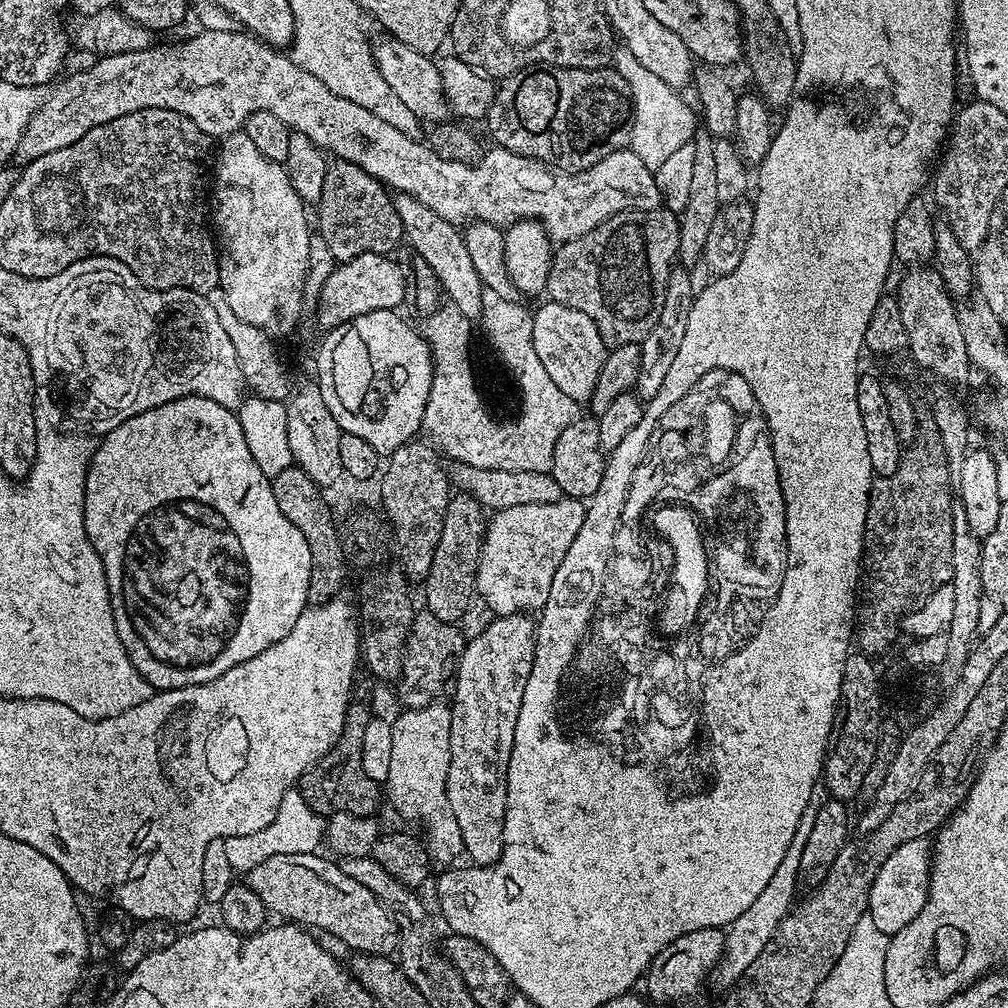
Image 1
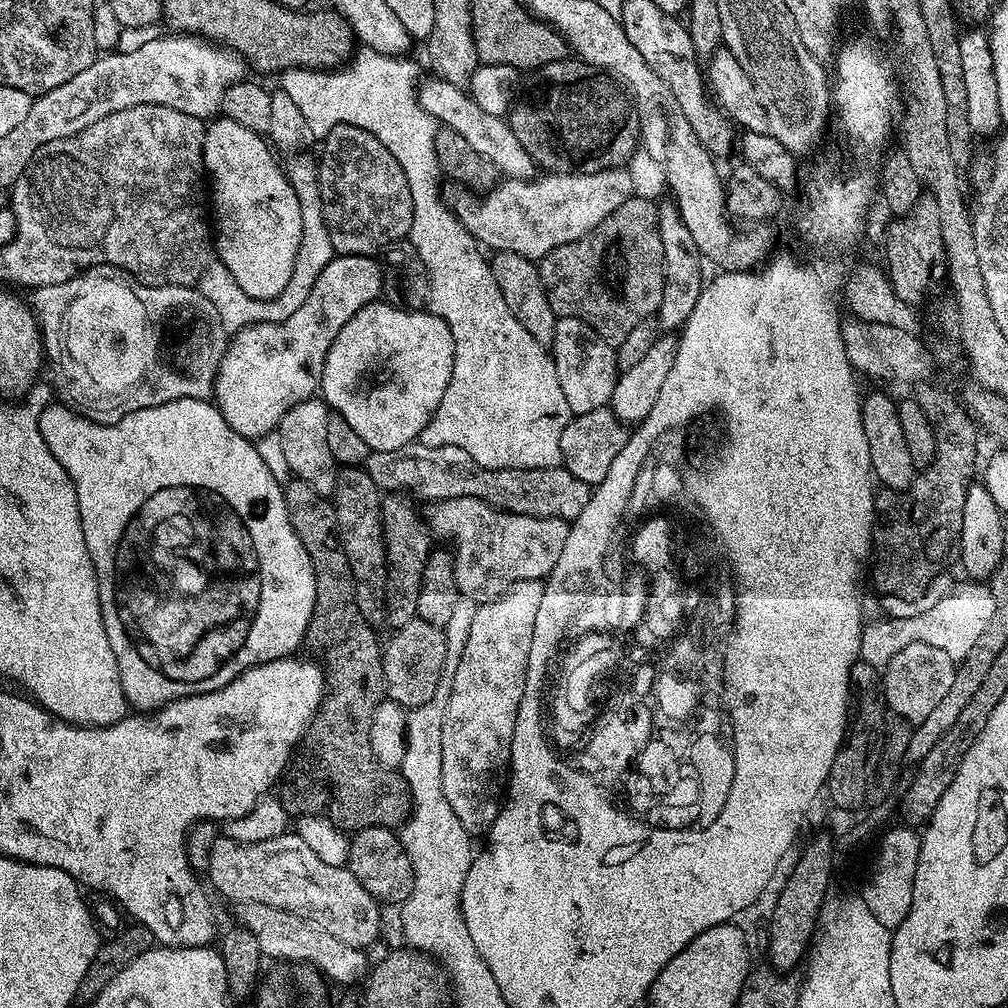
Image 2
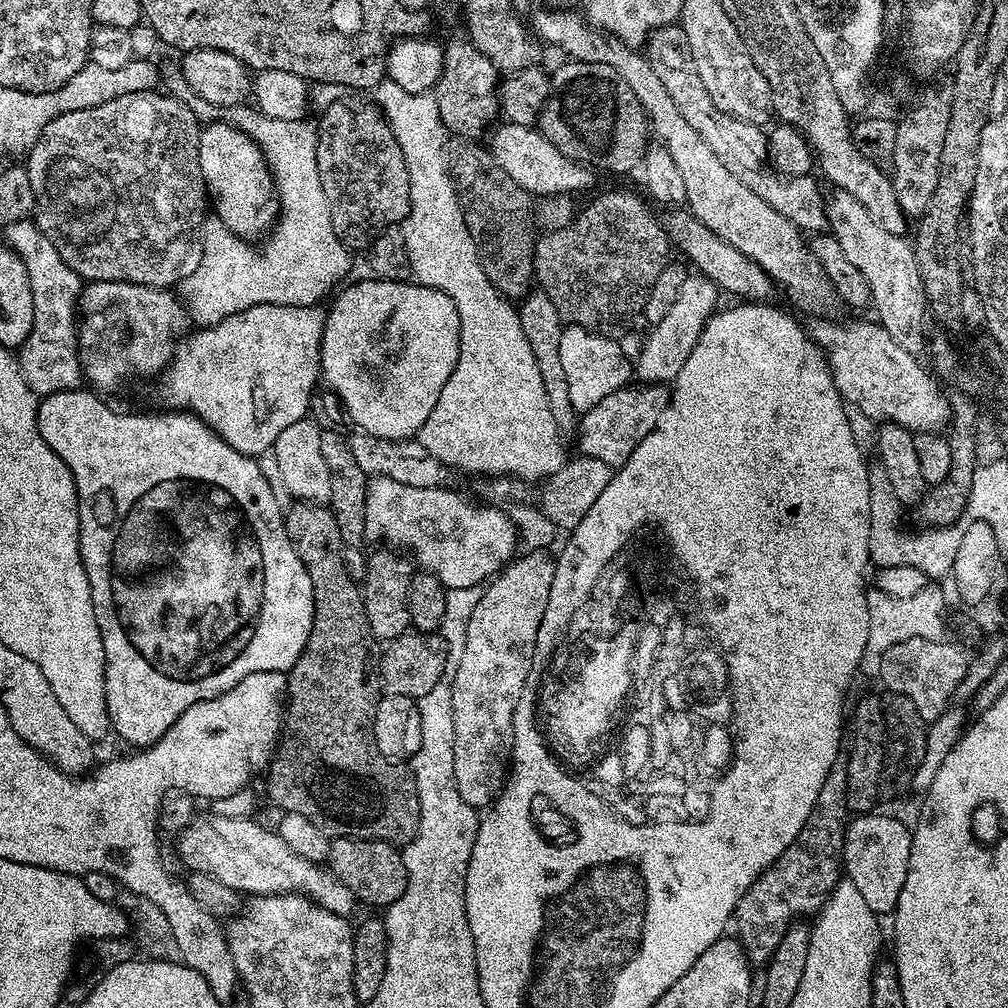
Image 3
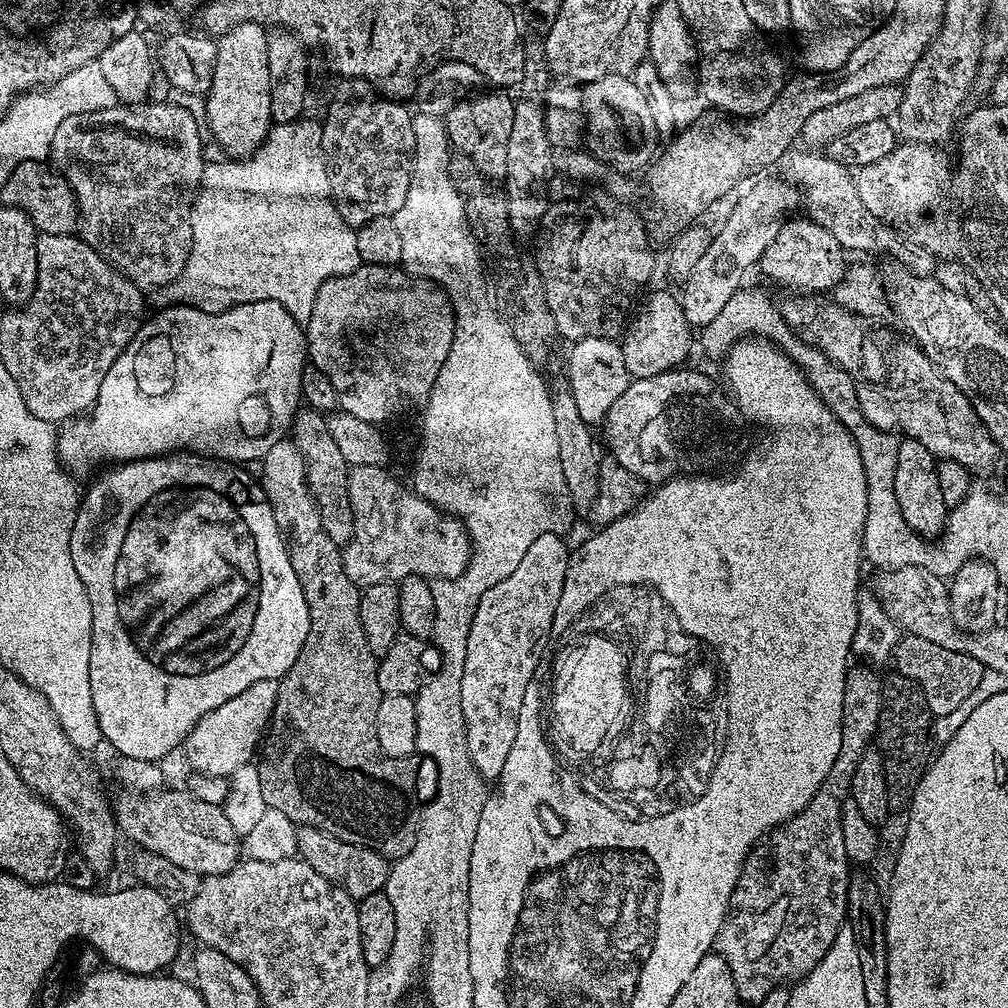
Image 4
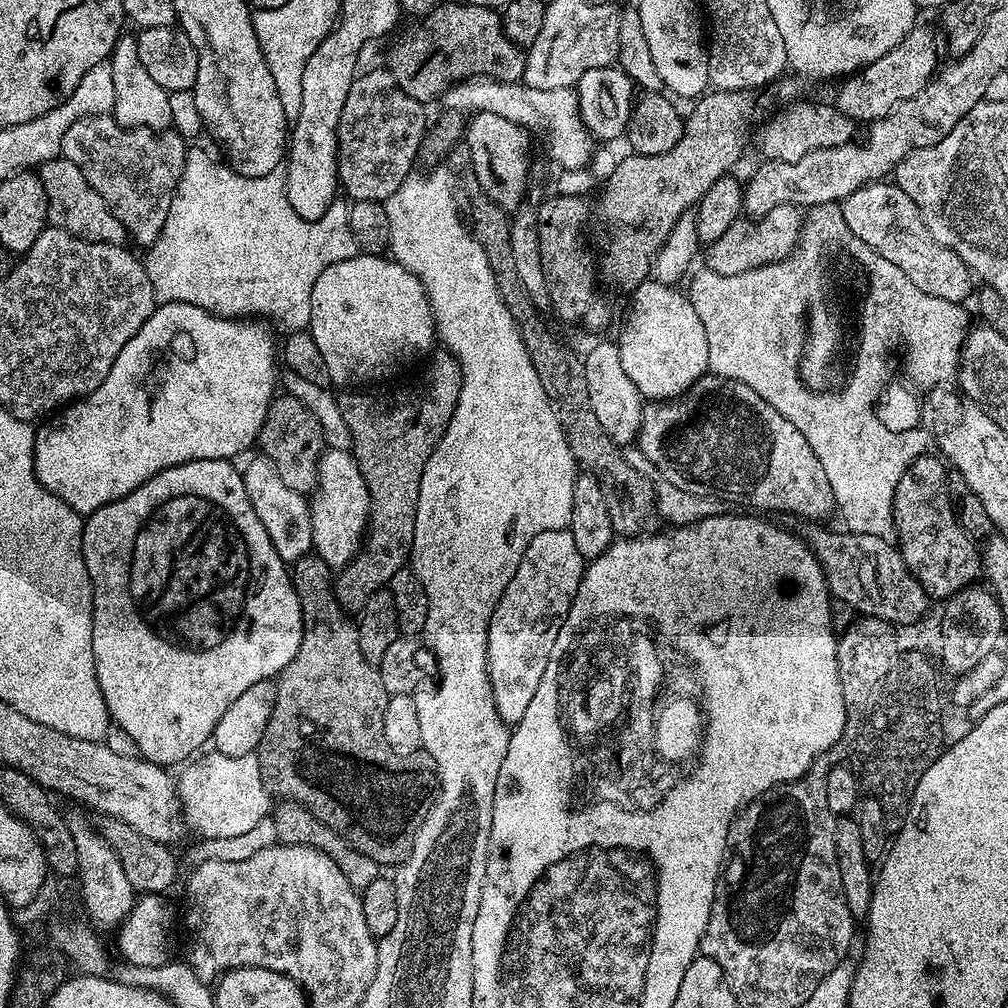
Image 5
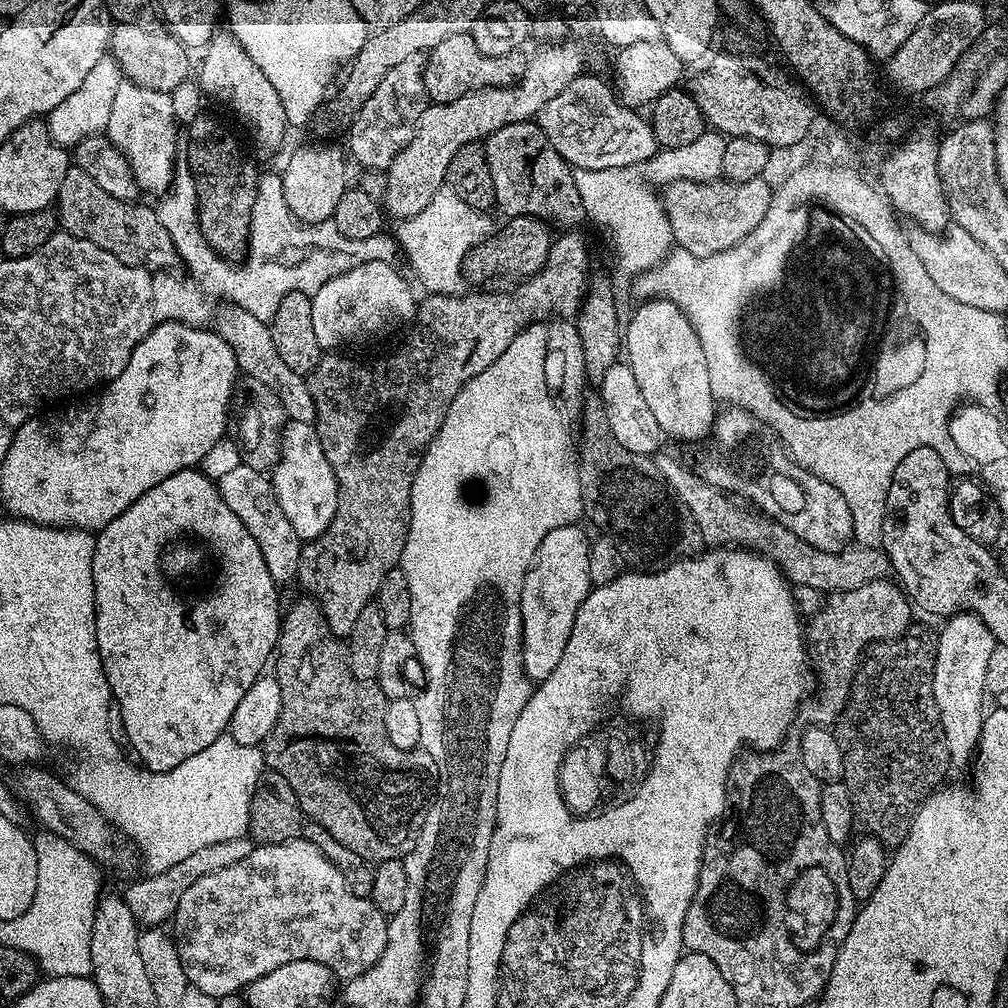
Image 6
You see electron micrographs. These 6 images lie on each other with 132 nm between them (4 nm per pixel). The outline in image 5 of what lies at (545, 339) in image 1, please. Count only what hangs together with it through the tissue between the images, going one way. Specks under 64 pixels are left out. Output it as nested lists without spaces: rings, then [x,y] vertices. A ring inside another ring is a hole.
[[[619,343],[596,344],[588,353],[583,353],[582,359],[586,370],[586,390],[590,390],[590,406],[594,406],[594,415],[598,418],[598,423],[616,445],[631,445],[639,437],[640,419],[646,401],[640,395],[638,386],[630,382],[626,370],[622,370]]]

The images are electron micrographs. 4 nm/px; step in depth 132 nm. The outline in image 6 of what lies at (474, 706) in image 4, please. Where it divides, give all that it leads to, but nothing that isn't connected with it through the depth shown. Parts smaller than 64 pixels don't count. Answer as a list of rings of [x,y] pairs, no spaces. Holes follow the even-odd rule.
[[[579,523],[558,526],[542,538],[536,557],[522,582],[520,617],[522,618],[522,662],[524,674],[529,680],[545,680],[558,666],[562,650],[570,638],[574,618],[582,602],[594,585],[590,582],[590,536],[580,529]]]

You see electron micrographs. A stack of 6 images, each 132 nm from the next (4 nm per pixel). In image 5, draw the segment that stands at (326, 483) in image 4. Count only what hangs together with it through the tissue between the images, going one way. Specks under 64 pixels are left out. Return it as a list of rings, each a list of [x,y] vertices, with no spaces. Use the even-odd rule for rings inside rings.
[[[280,394],[273,399],[270,410],[266,414],[266,422],[262,422],[258,448],[269,460],[276,463],[278,478],[290,486],[290,490],[301,494],[315,493],[320,478],[320,456],[326,445],[322,426],[318,426],[318,418],[306,410],[298,398]]]

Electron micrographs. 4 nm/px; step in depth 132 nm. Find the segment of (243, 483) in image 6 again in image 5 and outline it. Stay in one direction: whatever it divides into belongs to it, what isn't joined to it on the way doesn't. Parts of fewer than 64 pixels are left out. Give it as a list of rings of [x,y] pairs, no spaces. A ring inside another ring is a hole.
[[[259,454],[251,468],[243,474],[246,486],[246,498],[250,498],[250,506],[254,506],[254,514],[258,514],[258,522],[266,526],[266,534],[270,534],[270,542],[274,542],[274,550],[286,562],[294,562],[298,558],[309,555],[312,547],[312,514],[310,504],[301,493],[290,490],[282,478],[278,478],[278,469],[273,460]]]

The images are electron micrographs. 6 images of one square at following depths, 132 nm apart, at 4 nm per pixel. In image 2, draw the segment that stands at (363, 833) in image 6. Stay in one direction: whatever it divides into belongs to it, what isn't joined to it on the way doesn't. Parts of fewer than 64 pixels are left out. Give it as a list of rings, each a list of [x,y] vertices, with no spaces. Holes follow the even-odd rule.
[[[293,479],[285,483],[283,490],[286,514],[290,514],[290,526],[294,526],[302,546],[306,546],[306,554],[310,554],[316,579],[316,597],[308,623],[306,644],[307,647],[317,648],[328,659],[328,664],[326,663],[324,701],[316,711],[312,727],[304,733],[298,751],[289,760],[279,785],[280,808],[296,812],[297,817],[321,816],[345,830],[359,830],[370,826],[399,829],[412,815],[412,795],[399,771],[382,766],[378,758],[374,758],[374,750],[370,750],[370,722],[374,722],[374,710],[378,710],[380,703],[386,699],[382,670],[384,657],[381,641],[376,641],[377,629],[368,624],[366,618],[362,618],[362,610],[358,610],[350,562],[340,544],[340,534],[336,531],[336,505],[329,497],[318,494],[314,486],[301,480]]]

